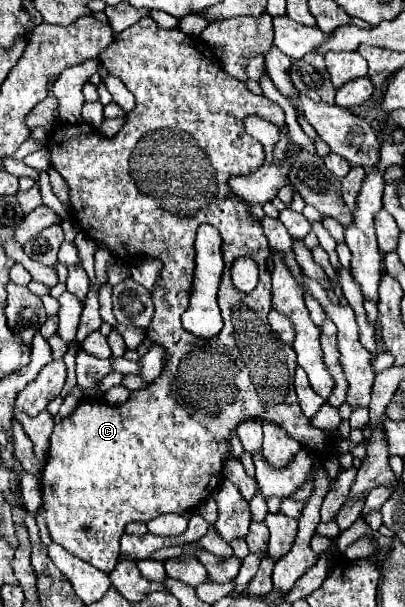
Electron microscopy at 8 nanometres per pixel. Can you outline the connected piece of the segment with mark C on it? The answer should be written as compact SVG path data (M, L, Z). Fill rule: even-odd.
M143 17L123 33L117 33L113 45L99 53L99 61L135 95L137 105L127 115L127 123L111 139L103 137L87 123L59 125L53 129L47 143L51 165L71 187L71 209L77 225L95 241L103 241L117 255L147 255L163 261L159 281L153 289L155 315L147 329L149 339L167 351L163 373L147 389L133 391L121 405L81 401L69 417L59 419L51 435L49 459L41 477L43 507L47 509L51 539L105 573L117 565L119 537L127 523L147 523L163 513L183 515L217 491L223 479L223 461L229 451L229 431L245 417L281 425L295 441L317 455L327 455L331 449L329 435L313 429L299 407L293 385L297 367L295 351L277 337L267 321L273 309L267 237L259 221L251 219L249 207L233 197L227 185L231 175L249 175L265 161L263 145L247 133L243 119L259 115L275 125L285 125L285 113L277 103L253 95L243 81L227 75L205 41L199 37L179 37L179 33L179 29L159 29L151 17ZM203 223L211 223L219 229L225 261L217 293L225 325L221 333L211 339L199 339L181 325L181 313L189 305L195 269L195 233ZM241 255L251 255L259 265L259 283L249 293L241 293L231 283L231 265Z

